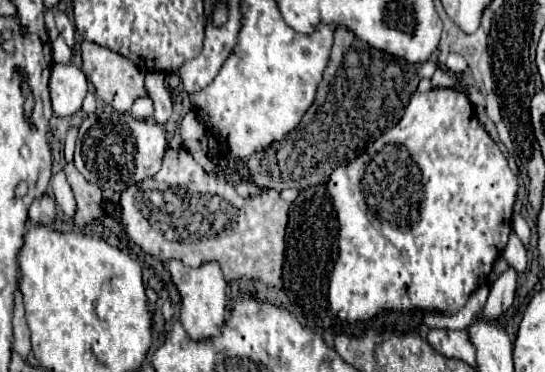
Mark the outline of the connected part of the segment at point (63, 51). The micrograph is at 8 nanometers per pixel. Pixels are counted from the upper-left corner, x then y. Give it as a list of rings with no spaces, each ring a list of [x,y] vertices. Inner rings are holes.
[[[57,37],[53,41],[53,61],[61,63],[61,65],[71,63],[71,49],[65,45],[65,41],[61,37]]]

